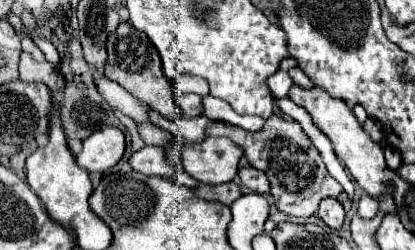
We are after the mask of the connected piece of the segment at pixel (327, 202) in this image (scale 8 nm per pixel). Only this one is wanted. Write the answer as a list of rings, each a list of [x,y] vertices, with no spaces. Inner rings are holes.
[[[325,198],[321,204],[319,204],[319,212],[317,216],[333,230],[339,230],[343,226],[343,220],[345,220],[345,210],[341,206],[339,200],[333,200],[333,198]]]

